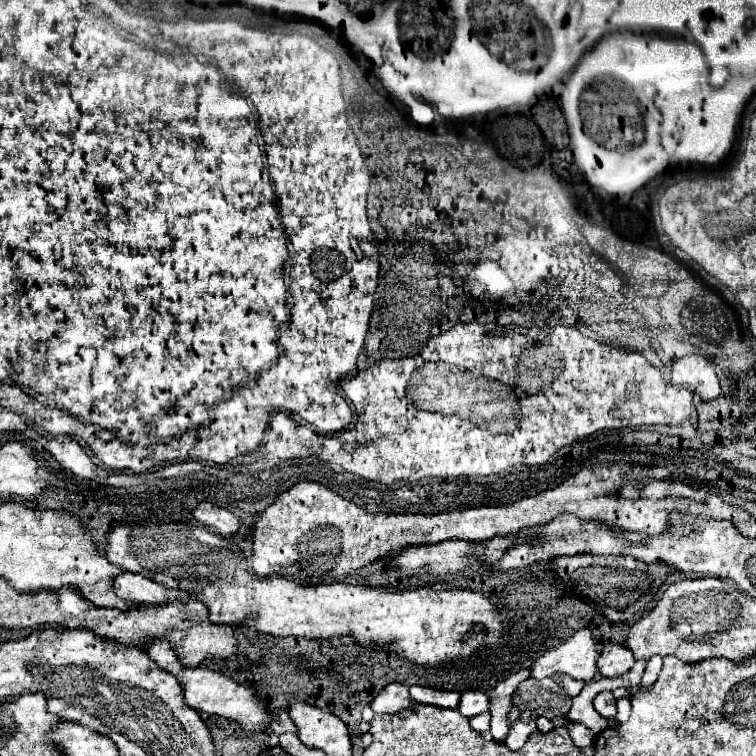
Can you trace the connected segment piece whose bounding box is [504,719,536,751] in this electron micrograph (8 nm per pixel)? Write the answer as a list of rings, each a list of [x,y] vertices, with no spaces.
[[[516,719],[516,723],[512,725],[510,733],[508,733],[506,739],[504,739],[504,745],[506,745],[508,749],[512,749],[512,751],[518,751],[518,749],[526,743],[526,739],[528,739],[528,735],[530,735],[532,731],[536,731],[536,723],[534,723],[534,721],[524,723],[522,719]]]

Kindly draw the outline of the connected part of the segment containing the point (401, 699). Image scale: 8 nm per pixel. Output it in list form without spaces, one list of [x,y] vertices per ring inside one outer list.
[[[390,683],[386,685],[376,699],[370,703],[374,713],[398,713],[406,707],[410,707],[412,699],[408,693],[408,685],[404,683]]]

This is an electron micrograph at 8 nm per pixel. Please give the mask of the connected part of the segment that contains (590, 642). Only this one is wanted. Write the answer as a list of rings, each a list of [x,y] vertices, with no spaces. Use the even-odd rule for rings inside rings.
[[[580,629],[566,643],[546,651],[540,659],[536,659],[532,667],[532,677],[544,679],[552,677],[554,673],[566,673],[574,679],[590,683],[594,681],[594,673],[598,671],[598,658],[592,633],[588,629]]]

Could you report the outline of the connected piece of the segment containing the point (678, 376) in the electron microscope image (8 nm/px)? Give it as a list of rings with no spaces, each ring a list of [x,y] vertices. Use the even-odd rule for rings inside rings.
[[[688,355],[674,363],[672,385],[684,385],[704,401],[720,397],[720,381],[712,363],[700,355]]]

